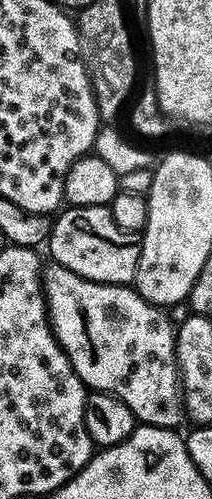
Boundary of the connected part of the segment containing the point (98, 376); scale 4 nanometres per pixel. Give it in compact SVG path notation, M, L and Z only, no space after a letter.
M50 266L44 272L48 323L59 349L70 359L69 367L80 377L87 389L108 392L132 410L135 421L157 428L181 429L188 413L182 391L182 377L176 367L176 328L161 307L154 307L125 284L101 284L80 278L67 268Z

